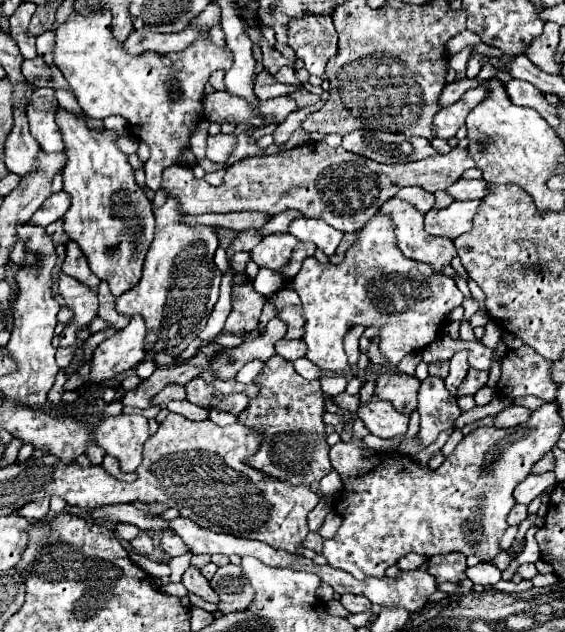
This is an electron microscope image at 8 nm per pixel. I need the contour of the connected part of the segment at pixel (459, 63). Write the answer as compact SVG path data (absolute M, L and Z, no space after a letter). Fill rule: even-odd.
M467 46L467 48L463 48L459 54L455 54L455 56L451 56L449 58L449 66L457 72L457 78L465 78L465 64L467 64L467 60L469 60L469 56L471 56L471 46Z

